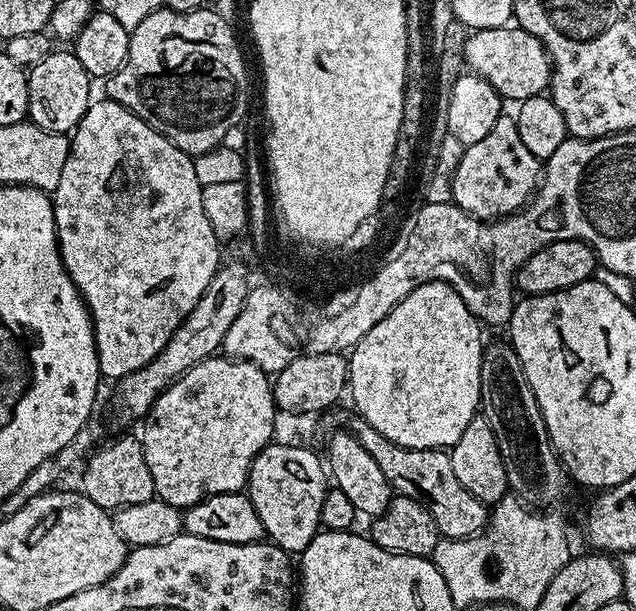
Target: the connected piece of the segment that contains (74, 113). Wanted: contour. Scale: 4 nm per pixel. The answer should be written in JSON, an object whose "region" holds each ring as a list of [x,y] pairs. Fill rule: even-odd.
{"region":[[[54,51],[47,55],[47,59],[43,59],[43,63],[35,63],[35,67],[28,70],[29,75],[29,116],[28,120],[33,124],[43,127],[43,131],[51,131],[52,133],[72,134],[77,124],[83,119],[83,115],[88,111],[91,104],[91,96],[89,97],[89,84],[91,78],[89,73],[83,67],[83,63],[79,63],[79,59],[71,51]]]}

